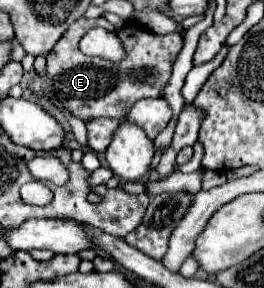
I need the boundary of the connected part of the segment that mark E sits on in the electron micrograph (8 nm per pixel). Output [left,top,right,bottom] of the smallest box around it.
[29,17,183,121]

